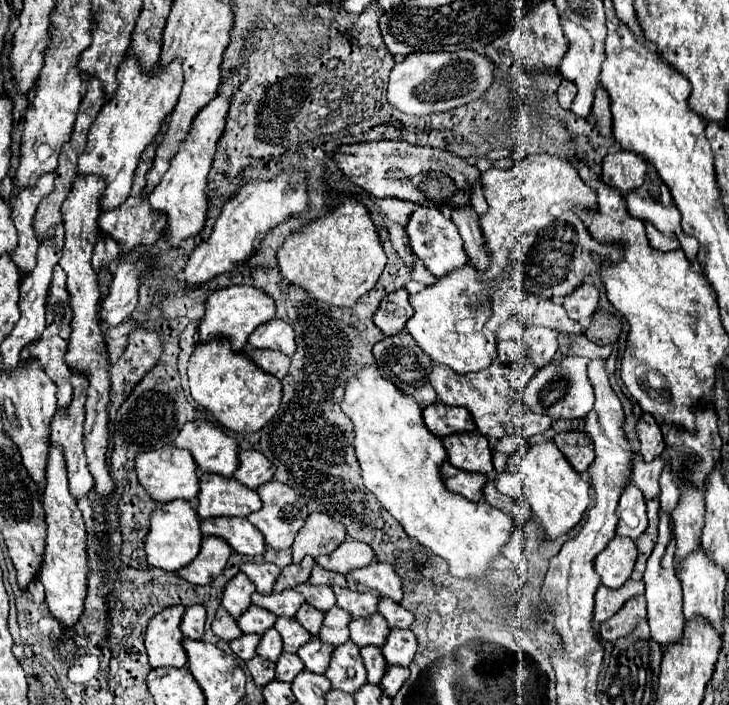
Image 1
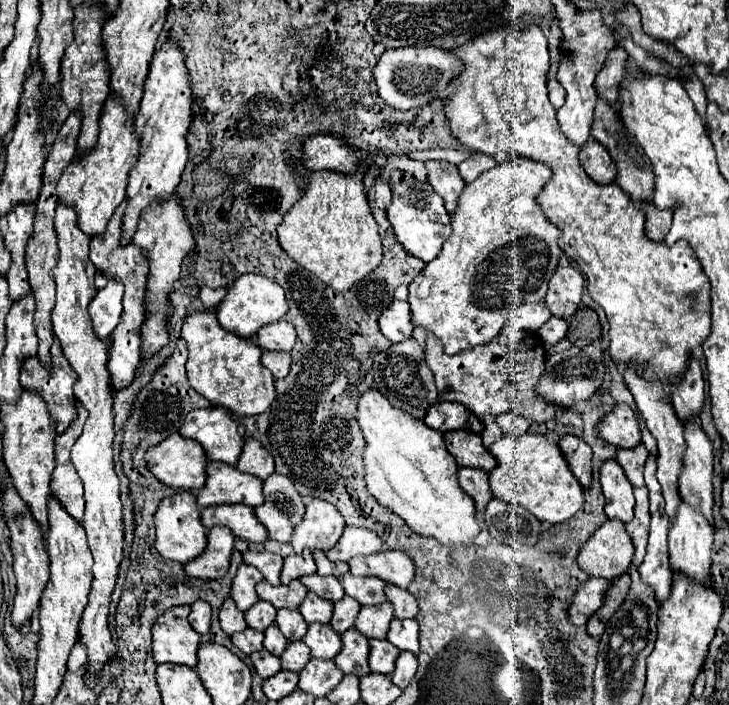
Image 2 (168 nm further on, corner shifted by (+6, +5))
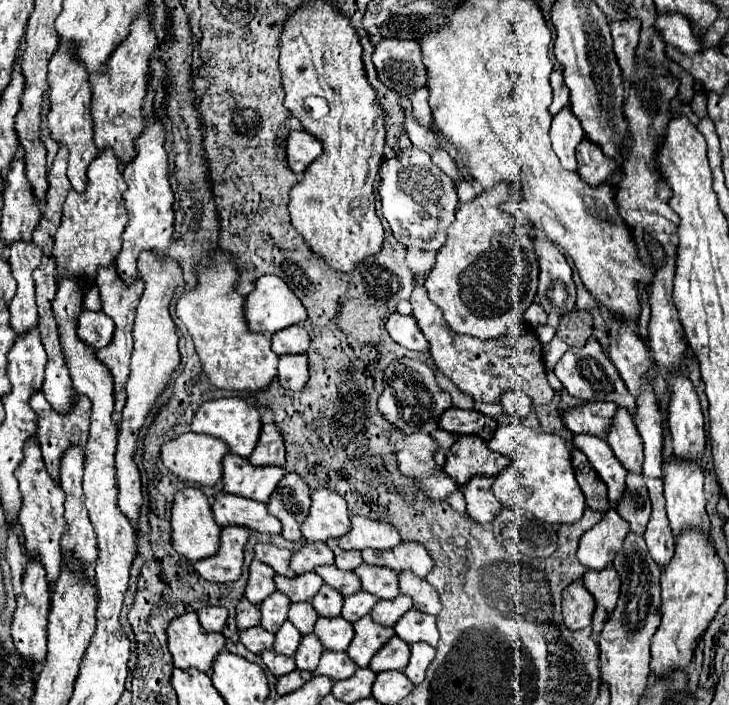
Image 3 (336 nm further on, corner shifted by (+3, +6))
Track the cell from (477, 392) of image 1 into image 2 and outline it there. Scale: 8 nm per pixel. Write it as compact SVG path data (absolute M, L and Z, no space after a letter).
M505 327L491 343L461 351L457 355L445 355L441 341L427 333L425 361L433 371L441 401L457 401L477 417L497 417L515 409L535 421L555 419L555 407L545 401L533 401L539 399L535 395L535 385L545 371L545 347L541 337L533 331L515 331Z

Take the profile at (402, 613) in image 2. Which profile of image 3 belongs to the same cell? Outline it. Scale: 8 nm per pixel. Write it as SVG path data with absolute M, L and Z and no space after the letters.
M412 570L400 572L400 592L412 596L414 608L426 614L438 614L442 610L438 592L432 584L428 584L424 578L418 578Z

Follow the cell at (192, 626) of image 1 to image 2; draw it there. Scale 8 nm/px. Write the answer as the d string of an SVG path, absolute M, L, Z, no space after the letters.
M195 601L195 603L191 605L189 623L191 623L191 627L193 627L199 635L207 637L209 625L211 625L211 605L205 603L205 601Z

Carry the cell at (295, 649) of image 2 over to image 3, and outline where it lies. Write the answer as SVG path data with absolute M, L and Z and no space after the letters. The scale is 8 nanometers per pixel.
M306 634L298 646L298 652L294 656L296 668L300 670L316 670L316 664L324 652L324 646L320 644L320 638L316 634Z

